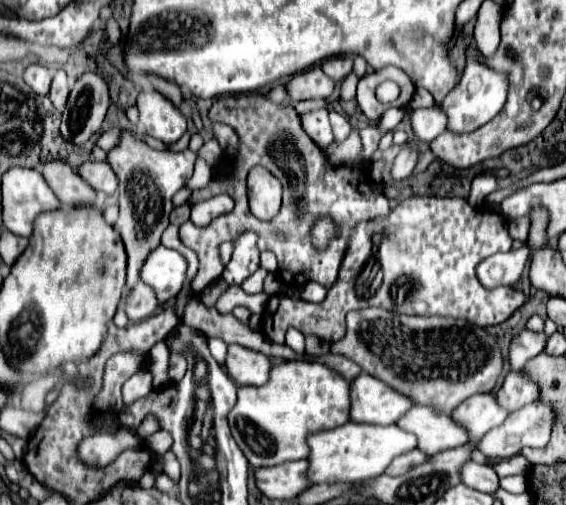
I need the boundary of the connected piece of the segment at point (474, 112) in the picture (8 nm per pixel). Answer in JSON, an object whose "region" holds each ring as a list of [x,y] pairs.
{"region":[[[475,51],[467,55],[467,63],[461,75],[459,85],[453,93],[445,97],[445,103],[441,103],[441,111],[447,115],[447,131],[451,133],[471,133],[477,131],[481,125],[491,121],[505,105],[509,93],[509,77],[505,73],[493,71],[487,67]]]}

